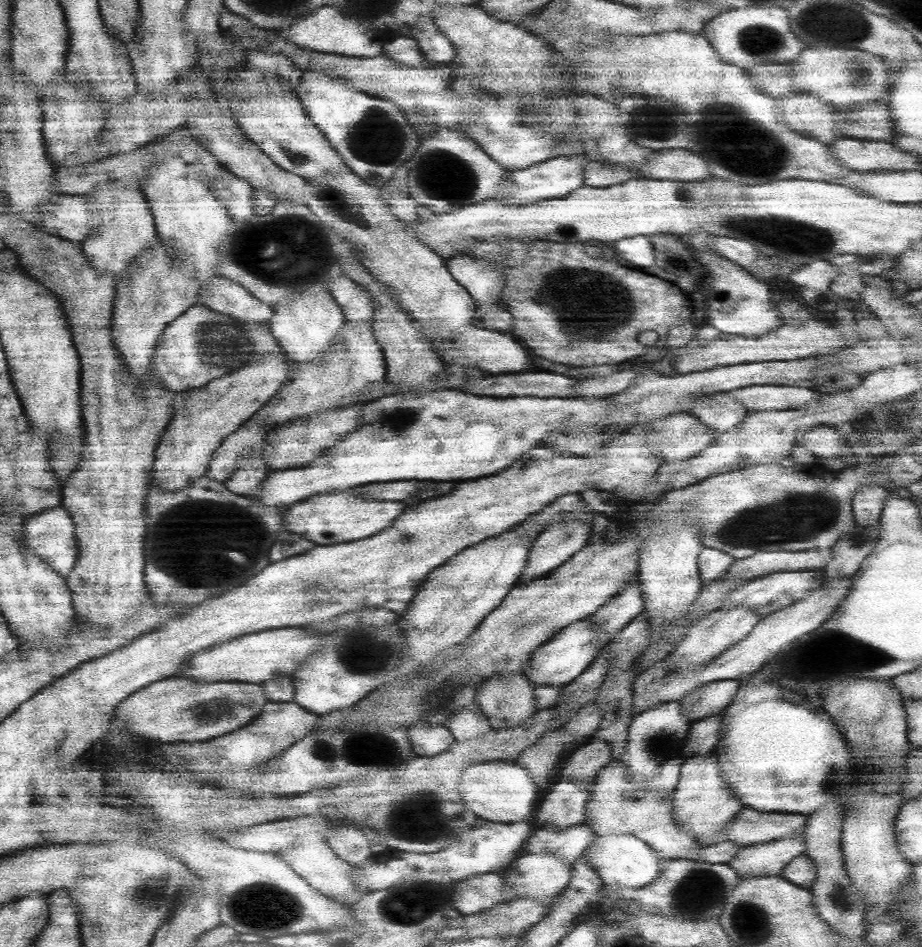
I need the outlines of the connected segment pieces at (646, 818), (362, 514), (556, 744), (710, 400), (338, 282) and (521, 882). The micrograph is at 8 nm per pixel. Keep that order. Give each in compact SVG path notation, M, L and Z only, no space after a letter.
M622 765L620 772L616 772L616 767L608 768L604 766L595 779L591 783L590 800L586 803L587 809L587 821L591 829L594 831L595 836L620 836L620 834L632 834L637 836L643 842L646 842L654 852L662 859L670 858L690 858L702 848L702 844L698 844L692 836L683 832L682 828L679 828L674 821L672 815L672 798L670 797L670 804L658 804L656 800L658 798L664 798L664 796L658 795L658 792L650 792L646 788L640 789L640 791L634 791L630 784L629 772L625 765Z
M334 492L334 494L320 494L318 498L300 502L300 508L298 510L294 508L292 514L286 516L286 524L282 522L282 528L296 534L304 534L316 544L340 544L340 542L362 540L382 532L392 526L388 520L398 518L402 512L404 512L402 502L374 502L354 496L350 498L350 494L346 492Z
M564 726L547 730L535 744L516 756L518 758L516 762L530 771L537 786L548 782L550 772L558 764L558 754L566 754L564 739L559 734L560 730L564 730Z
M711 393L696 400L692 413L702 423L718 432L726 432L738 426L746 416L746 410L734 398L724 397L721 393Z
M336 277L329 291L344 311L345 320L357 323L372 320L374 303L370 293L349 277Z
M524 854L506 872L503 880L505 902L518 898L558 896L571 879L571 865L562 864L554 854Z

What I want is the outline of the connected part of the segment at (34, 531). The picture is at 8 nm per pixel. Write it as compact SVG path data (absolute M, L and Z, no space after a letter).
M64 508L45 510L26 519L26 545L34 547L38 557L63 577L76 566L78 542L74 538L76 522Z

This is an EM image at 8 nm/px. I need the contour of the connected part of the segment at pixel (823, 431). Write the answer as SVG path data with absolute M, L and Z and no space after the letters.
M816 426L810 428L802 434L798 434L796 444L804 446L806 450L810 450L816 456L838 456L840 454L840 446L842 446L842 436L834 430L834 428L826 428L826 426Z

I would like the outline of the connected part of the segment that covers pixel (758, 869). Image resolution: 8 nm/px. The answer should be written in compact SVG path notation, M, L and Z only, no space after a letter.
M803 837L780 838L778 840L748 845L730 860L730 866L742 878L752 876L780 875L786 865L798 855L804 855L806 845Z

